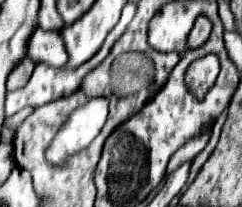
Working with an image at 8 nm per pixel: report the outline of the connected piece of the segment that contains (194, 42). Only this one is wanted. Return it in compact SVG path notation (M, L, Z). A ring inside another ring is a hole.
M199 17L188 37L188 47L195 49L204 44L211 33L212 24L206 17Z

